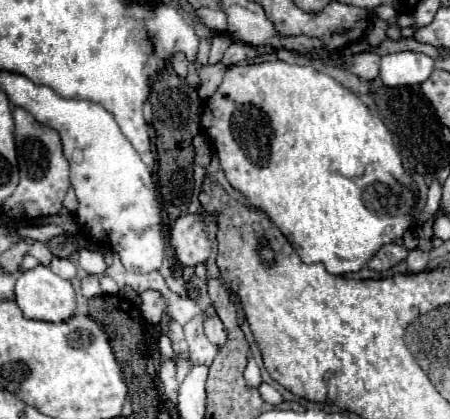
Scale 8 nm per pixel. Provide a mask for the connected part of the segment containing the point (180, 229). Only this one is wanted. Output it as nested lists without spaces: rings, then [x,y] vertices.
[[[201,213],[179,217],[171,229],[171,247],[181,265],[205,263],[211,255],[211,241]]]

